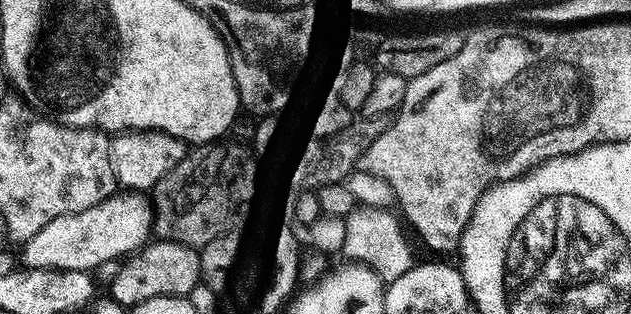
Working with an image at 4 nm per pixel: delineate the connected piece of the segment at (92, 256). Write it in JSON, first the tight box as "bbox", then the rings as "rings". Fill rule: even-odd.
{"bbox":[23,191,152,271],"rings":[[[117,191],[105,201],[86,207],[84,211],[50,219],[50,223],[46,223],[38,235],[23,242],[23,264],[30,269],[93,271],[115,257],[127,258],[152,236],[151,200],[140,191]]]}

